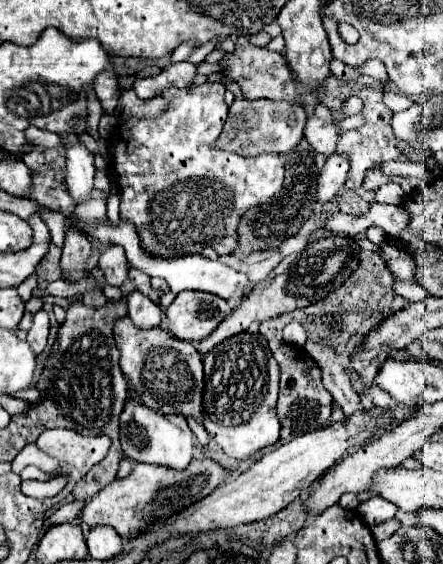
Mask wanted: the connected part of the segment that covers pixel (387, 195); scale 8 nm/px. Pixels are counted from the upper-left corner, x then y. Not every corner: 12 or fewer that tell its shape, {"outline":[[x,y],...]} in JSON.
{"outline":[[385,183],[375,191],[377,203],[399,205],[405,191],[397,183]]}

